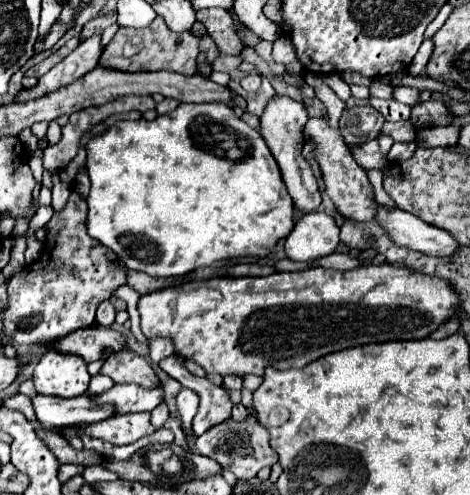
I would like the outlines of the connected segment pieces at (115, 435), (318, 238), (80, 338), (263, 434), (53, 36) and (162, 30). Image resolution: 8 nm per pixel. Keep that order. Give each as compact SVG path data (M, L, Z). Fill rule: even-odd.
M151 413L113 415L111 419L103 419L103 423L93 423L85 427L63 427L65 435L77 435L81 429L87 431L91 437L109 441L113 445L135 443L141 437L155 433L155 427L151 423Z
M321 211L305 213L297 219L291 235L285 237L285 255L293 261L311 261L331 255L339 243L335 219Z
M89 327L89 329L79 329L73 331L71 335L65 335L63 339L55 343L45 343L45 347L53 347L57 351L65 353L75 353L85 359L85 363L101 359L103 351L111 347L115 353L123 349L123 335L113 331L113 329L99 329L99 327Z
M247 415L243 421L227 419L225 423L219 423L219 427L211 427L211 431L197 437L197 453L215 459L225 471L231 471L239 479L253 479L259 469L277 463L277 451L269 445L269 433L259 425L255 415Z
M55 23L55 25L51 27L51 31L49 31L49 35L47 35L47 39L45 39L45 43L43 43L43 45L35 45L35 49L41 49L41 51L51 49L51 47L63 37L65 31L67 31L67 27L61 27L59 23Z
M157 15L153 19L153 23L143 29L119 27L119 31L111 39L111 43L105 47L99 65L107 67L107 69L117 69L117 71L161 71L161 69L167 69L167 71L175 71L181 75L197 75L199 73L197 55L201 51L207 53L209 65L213 65L215 59L219 57L219 49L209 33L205 33L201 37L195 37L189 31L173 33L167 27L165 19L161 15Z

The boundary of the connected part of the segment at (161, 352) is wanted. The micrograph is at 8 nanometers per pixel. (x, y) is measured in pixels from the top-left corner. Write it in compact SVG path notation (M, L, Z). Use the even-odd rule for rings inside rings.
M151 339L149 341L149 349L151 349L151 359L155 363L159 363L161 359L165 359L169 355L175 355L173 343L169 339Z

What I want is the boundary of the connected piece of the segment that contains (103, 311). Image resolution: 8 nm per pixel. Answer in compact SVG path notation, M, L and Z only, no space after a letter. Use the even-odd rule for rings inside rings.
M103 301L99 307L97 307L97 323L101 327L111 327L115 323L116 311L113 309L113 305L109 301Z

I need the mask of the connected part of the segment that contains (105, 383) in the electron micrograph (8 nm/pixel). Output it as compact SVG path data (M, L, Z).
M95 375L95 377L91 377L91 383L89 383L89 395L101 395L103 391L109 391L113 385L115 383L109 377Z

